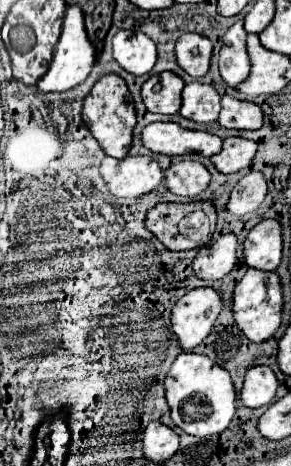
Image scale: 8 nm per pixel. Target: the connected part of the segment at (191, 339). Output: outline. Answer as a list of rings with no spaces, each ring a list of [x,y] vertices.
[[[211,287],[191,289],[173,305],[171,331],[185,353],[195,349],[211,333],[219,311],[221,299]]]

